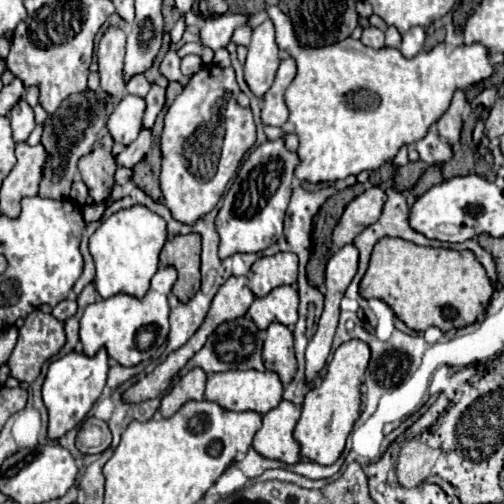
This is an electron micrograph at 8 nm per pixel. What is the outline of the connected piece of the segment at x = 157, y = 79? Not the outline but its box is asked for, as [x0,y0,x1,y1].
[146,36,168,86]

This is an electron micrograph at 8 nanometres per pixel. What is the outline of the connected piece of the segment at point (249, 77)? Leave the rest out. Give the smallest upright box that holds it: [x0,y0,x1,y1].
[244,20,280,98]

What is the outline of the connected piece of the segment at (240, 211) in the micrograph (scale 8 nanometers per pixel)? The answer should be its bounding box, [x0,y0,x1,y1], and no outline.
[216,138,300,256]

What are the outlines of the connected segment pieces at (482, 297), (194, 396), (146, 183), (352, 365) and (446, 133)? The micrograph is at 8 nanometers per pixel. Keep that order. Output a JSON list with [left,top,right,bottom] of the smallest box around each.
[[360,238,494,332],[160,368,206,418],[132,110,164,202],[294,340,370,466],[436,92,466,144]]

